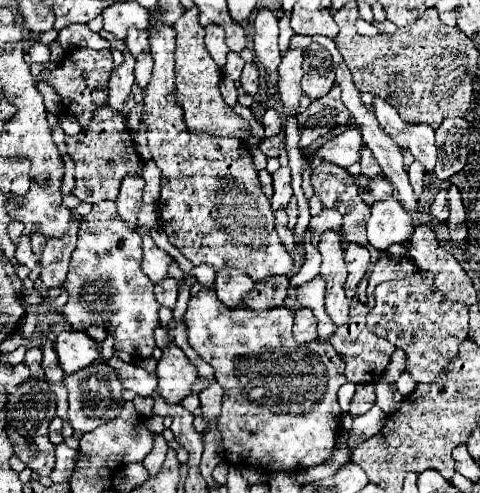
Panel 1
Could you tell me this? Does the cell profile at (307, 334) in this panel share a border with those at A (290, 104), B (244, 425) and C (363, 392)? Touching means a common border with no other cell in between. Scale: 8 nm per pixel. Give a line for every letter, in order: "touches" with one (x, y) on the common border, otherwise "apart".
A: apart
B: touches (293, 334)
C: apart

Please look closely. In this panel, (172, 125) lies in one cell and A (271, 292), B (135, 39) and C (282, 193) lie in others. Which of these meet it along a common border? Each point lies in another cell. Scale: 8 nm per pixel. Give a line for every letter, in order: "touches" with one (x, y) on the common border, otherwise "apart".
A: touches (269, 277)
B: touches (149, 43)
C: touches (270, 205)

